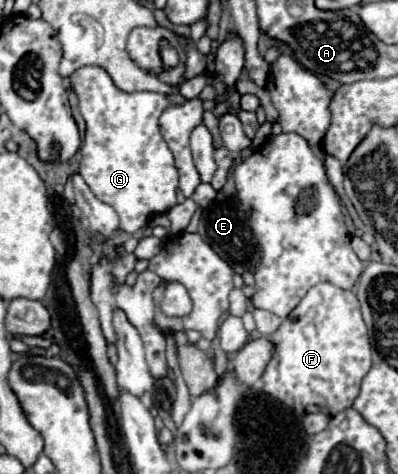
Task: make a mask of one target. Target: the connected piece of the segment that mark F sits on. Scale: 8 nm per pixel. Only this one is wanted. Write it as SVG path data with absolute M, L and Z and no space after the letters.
M332 283L314 285L300 305L282 321L278 331L270 335L270 341L276 345L276 351L262 375L264 393L276 397L296 413L304 413L308 407L318 407L318 411L334 417L338 411L352 407L358 397L360 383L370 371L368 331L360 313L358 297L352 291L340 289Z

